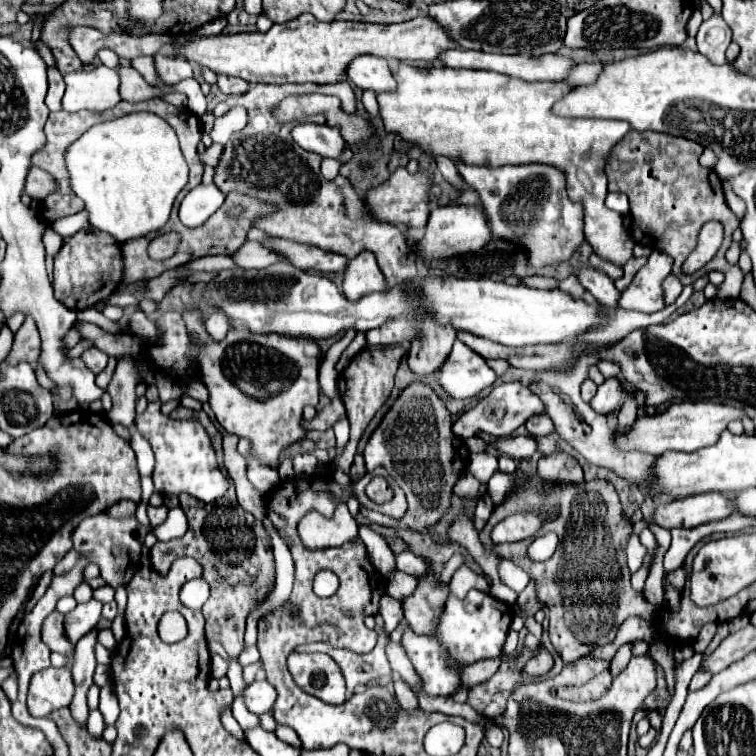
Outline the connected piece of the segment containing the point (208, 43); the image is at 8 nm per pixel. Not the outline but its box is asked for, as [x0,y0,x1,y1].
[171,13,457,85]

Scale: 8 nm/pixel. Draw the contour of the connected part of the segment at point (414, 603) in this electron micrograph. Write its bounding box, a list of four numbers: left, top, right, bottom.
[403,557,449,635]

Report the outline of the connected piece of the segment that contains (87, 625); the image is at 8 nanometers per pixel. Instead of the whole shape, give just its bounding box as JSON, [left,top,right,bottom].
[65,599,103,643]

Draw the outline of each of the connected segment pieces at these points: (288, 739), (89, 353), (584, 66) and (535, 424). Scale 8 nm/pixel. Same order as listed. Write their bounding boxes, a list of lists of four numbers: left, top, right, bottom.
[[275,725,301,747],[81,347,107,375],[565,63,601,85],[525,413,555,437]]

